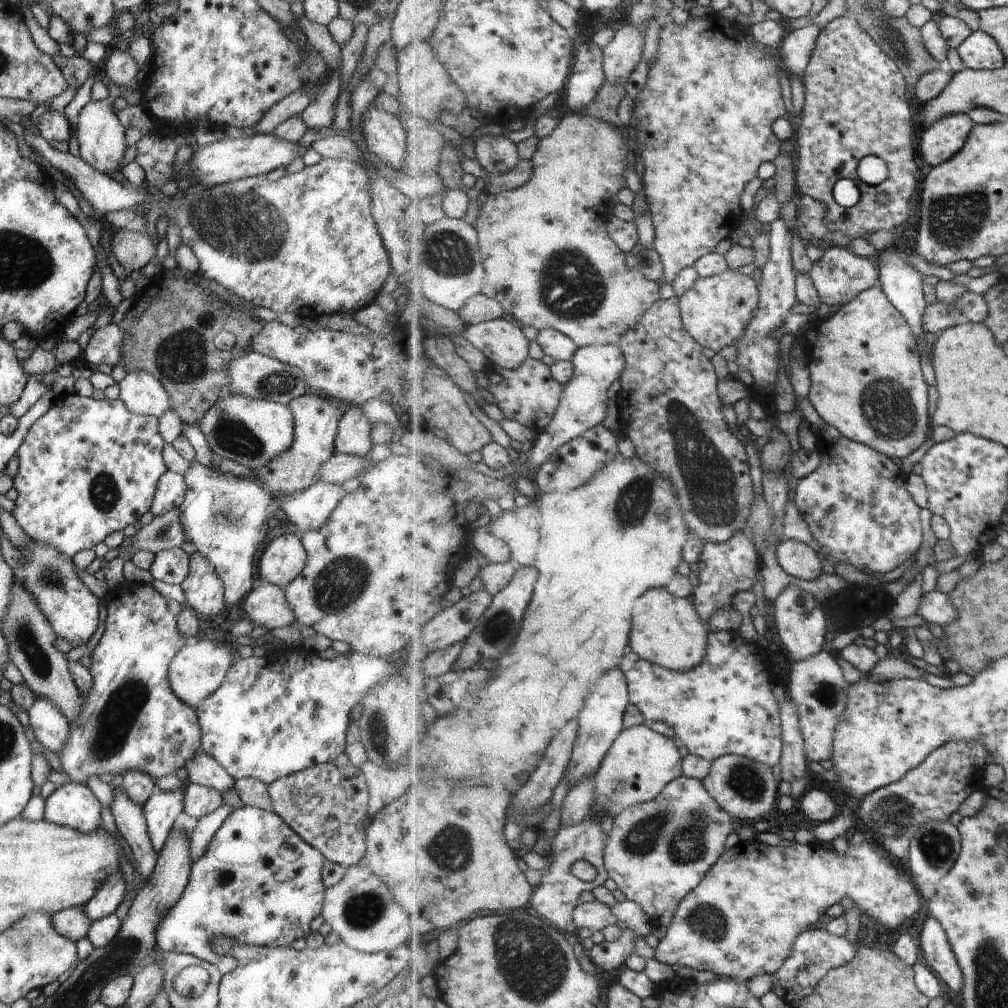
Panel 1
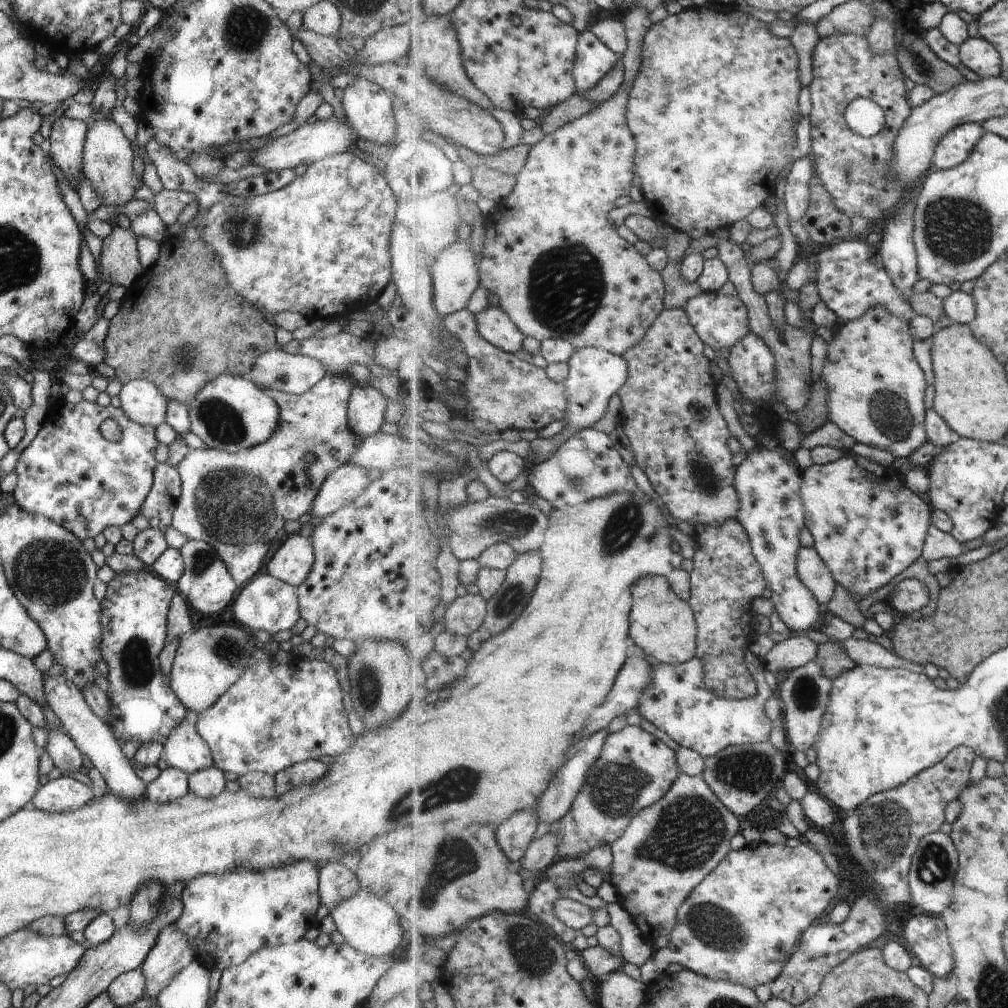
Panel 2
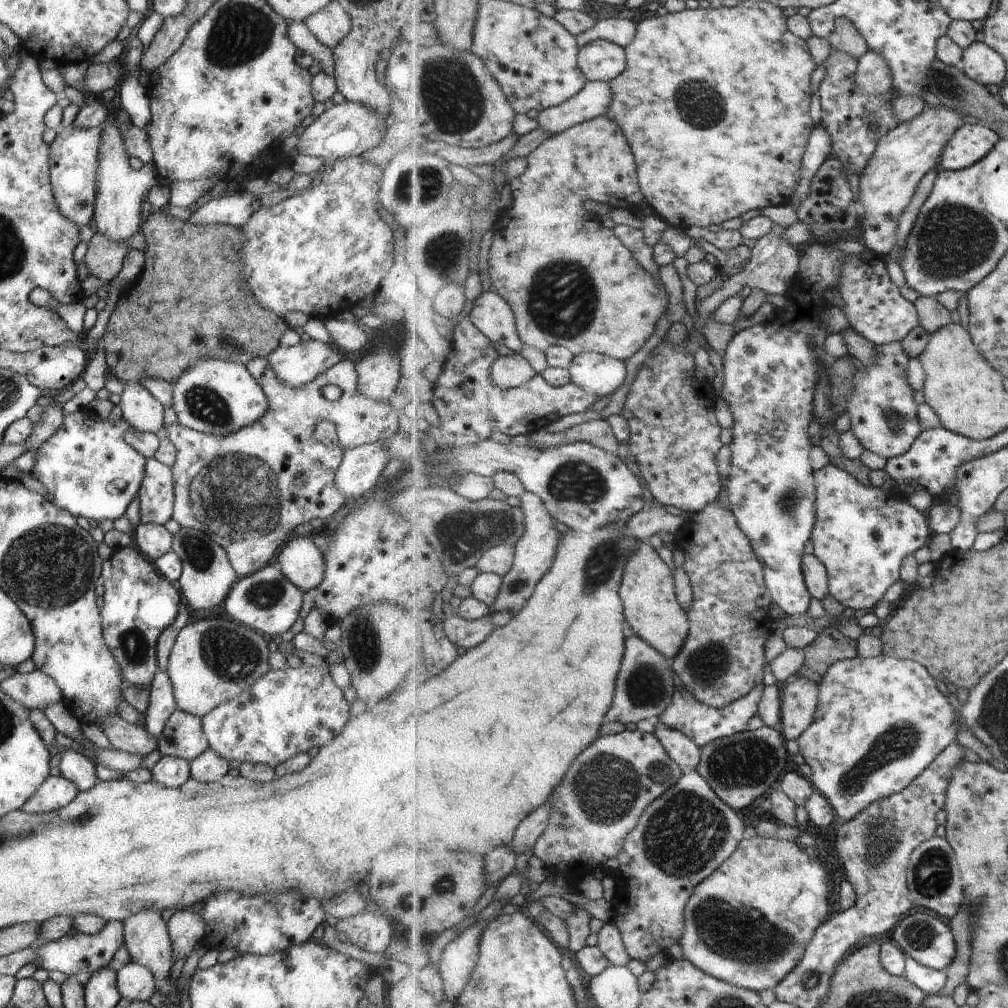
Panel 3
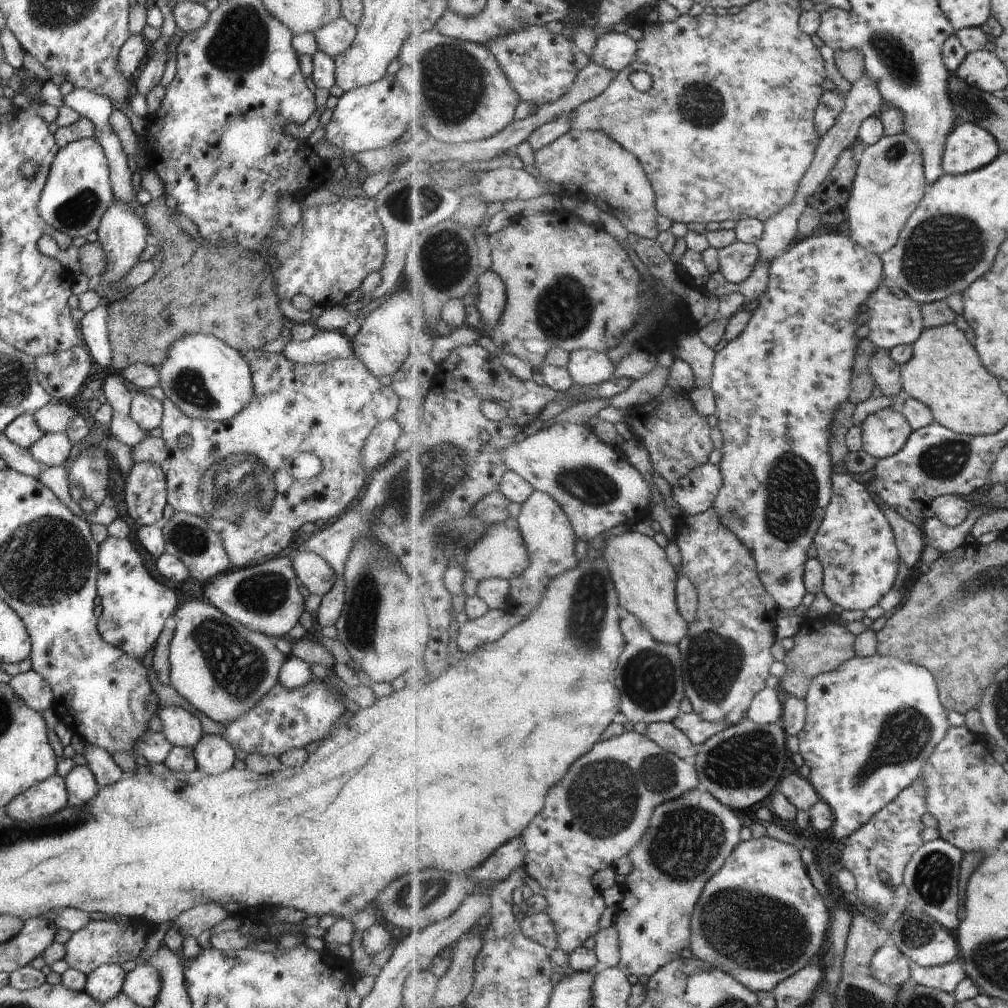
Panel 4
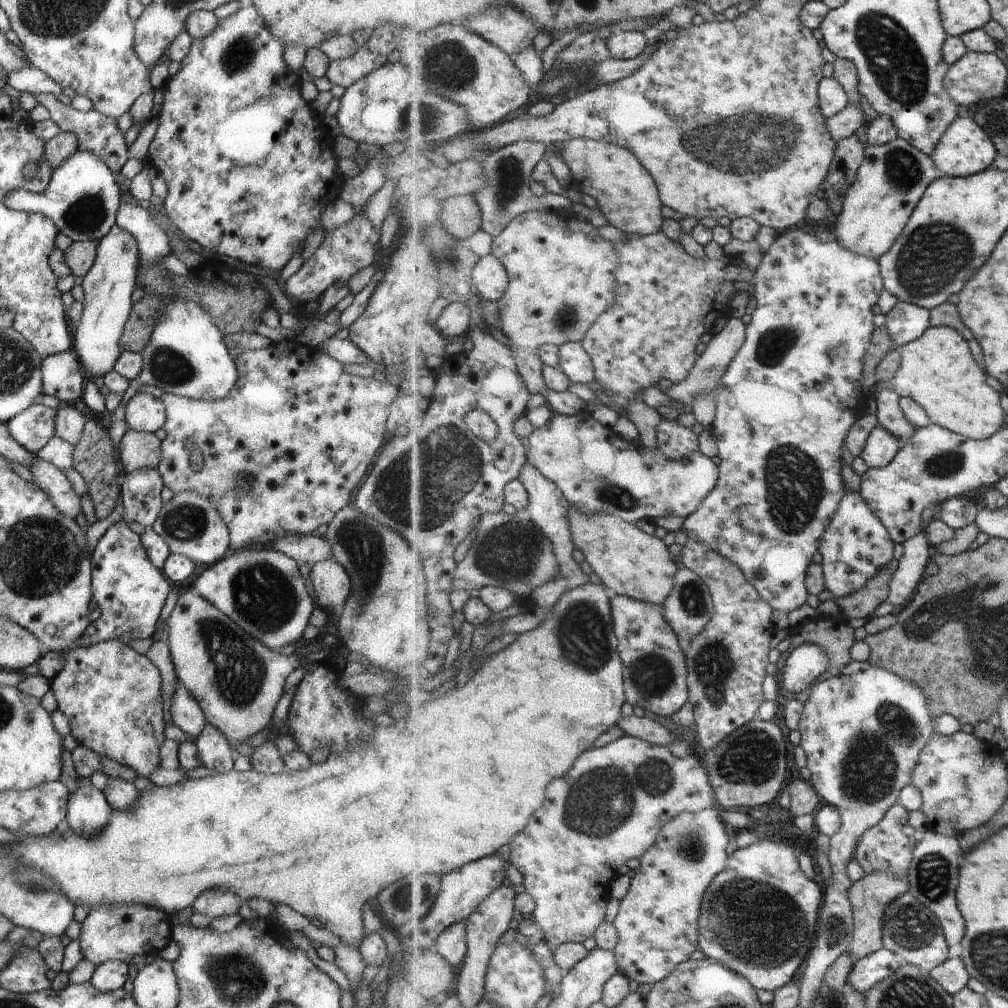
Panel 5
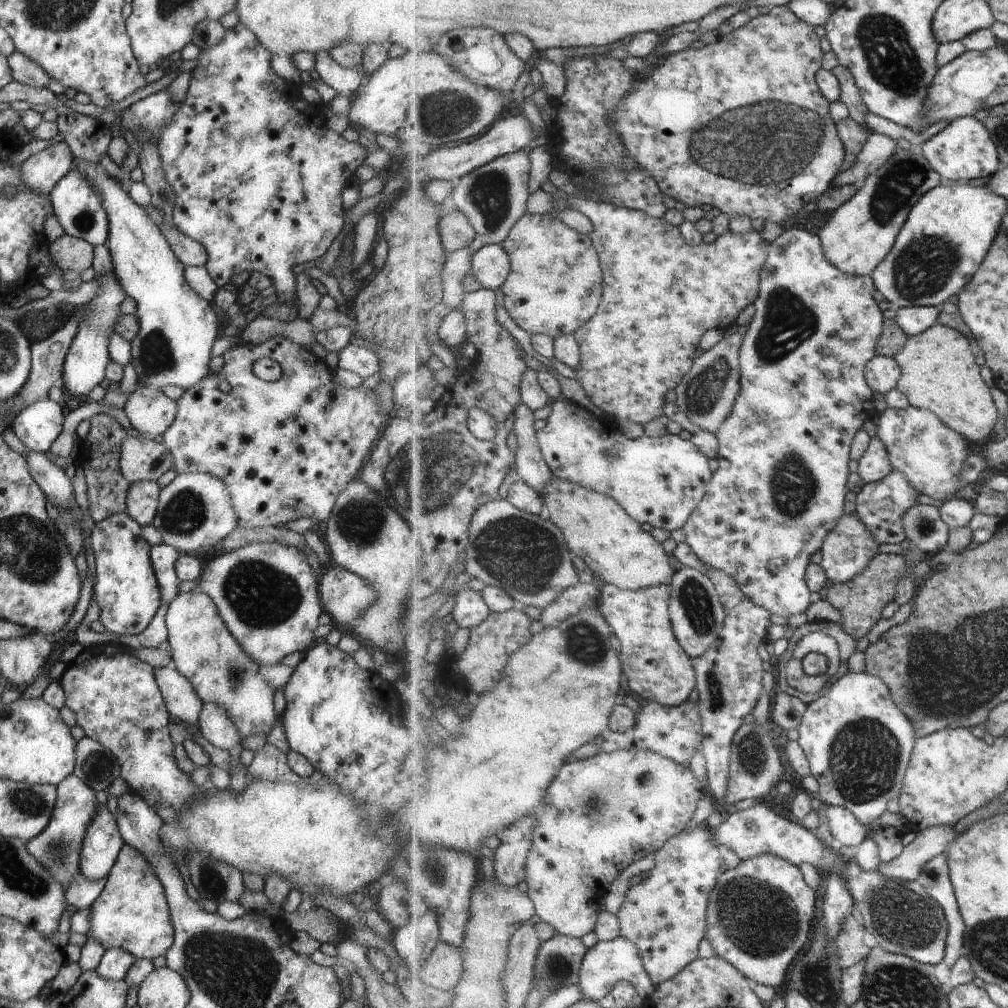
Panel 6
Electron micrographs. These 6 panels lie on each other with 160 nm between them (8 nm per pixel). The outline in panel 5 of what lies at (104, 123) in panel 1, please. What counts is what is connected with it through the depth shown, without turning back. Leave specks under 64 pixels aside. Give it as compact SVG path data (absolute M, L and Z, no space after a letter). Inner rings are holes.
M117 224L113 225L105 236L102 236L96 245L96 255L89 270L82 276L82 313L80 319L75 322L75 332L72 335L72 346L77 360L81 363L84 372L88 376L98 377L107 374L114 368L115 361L119 356L119 337L122 333L125 321L131 310L131 292L136 288L136 268L138 264L137 243L132 234L123 230Z

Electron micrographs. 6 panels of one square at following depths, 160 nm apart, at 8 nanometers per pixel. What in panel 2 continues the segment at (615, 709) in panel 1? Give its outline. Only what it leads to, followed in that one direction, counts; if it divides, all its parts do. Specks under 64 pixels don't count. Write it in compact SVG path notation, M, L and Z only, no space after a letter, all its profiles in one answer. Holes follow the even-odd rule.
M603 729L591 735L573 752L541 796L536 810L538 822L557 823L570 811L572 802L587 780L588 770L600 758L608 736L606 729Z

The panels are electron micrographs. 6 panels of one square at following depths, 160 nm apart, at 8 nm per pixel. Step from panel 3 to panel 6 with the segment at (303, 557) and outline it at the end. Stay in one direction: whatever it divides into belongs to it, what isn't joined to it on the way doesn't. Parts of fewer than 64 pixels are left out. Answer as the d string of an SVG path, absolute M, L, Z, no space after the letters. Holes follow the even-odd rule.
M327 568L319 578L318 593L322 608L339 624L351 624L366 611L376 598L368 582L348 570Z

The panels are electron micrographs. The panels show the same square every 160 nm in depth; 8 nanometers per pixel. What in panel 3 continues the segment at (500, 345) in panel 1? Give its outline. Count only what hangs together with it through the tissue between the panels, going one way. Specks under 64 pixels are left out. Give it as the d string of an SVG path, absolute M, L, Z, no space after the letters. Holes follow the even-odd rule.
M491 289L479 295L469 316L489 340L521 353L524 343L517 331L516 315L501 294Z

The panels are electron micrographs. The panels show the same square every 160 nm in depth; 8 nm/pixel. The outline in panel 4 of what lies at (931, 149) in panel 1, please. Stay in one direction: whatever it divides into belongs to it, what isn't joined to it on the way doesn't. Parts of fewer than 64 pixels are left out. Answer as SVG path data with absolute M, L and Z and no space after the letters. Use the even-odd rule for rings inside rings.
M959 122L944 150L946 174L972 173L991 164L1001 152L998 140L977 123Z

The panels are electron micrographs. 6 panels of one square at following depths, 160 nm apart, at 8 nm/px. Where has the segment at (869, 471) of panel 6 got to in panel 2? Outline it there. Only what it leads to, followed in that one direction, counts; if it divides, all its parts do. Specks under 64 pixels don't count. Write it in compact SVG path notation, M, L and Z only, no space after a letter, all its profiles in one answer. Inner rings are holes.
M873 307L864 314L863 318L851 322L842 322L843 326L833 334L833 340L828 344L827 361L821 370L821 378L826 382L829 393L830 421L835 423L840 430L853 438L856 442L861 442L875 448L889 451L895 458L907 458L911 453L921 448L925 442L929 440L928 431L926 430L926 414L925 409L925 390L927 390L927 382L923 376L921 366L915 360L913 354L913 335L912 328L908 322L895 316L887 307Z

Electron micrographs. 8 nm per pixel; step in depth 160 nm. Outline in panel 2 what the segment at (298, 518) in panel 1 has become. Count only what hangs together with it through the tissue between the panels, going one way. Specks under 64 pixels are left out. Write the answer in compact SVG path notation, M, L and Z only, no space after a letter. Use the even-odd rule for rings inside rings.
M341 463L328 474L313 499L312 508L307 512L311 515L312 522L330 515L360 495L369 484L368 472L364 466Z

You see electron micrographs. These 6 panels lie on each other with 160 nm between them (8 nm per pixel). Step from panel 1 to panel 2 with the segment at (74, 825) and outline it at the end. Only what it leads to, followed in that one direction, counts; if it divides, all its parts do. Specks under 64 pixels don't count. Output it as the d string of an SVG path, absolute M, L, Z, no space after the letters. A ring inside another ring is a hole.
M57 776L39 785L30 802L33 809L60 813L80 809L93 797L91 788L81 782L70 777Z

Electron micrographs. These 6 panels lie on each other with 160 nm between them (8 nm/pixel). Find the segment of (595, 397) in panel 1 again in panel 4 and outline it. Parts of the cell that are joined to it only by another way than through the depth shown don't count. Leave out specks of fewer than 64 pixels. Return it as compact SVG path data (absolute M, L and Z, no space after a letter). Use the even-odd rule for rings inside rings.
M591 349L573 351L568 371L580 386L600 385L615 378L616 368L606 352Z

